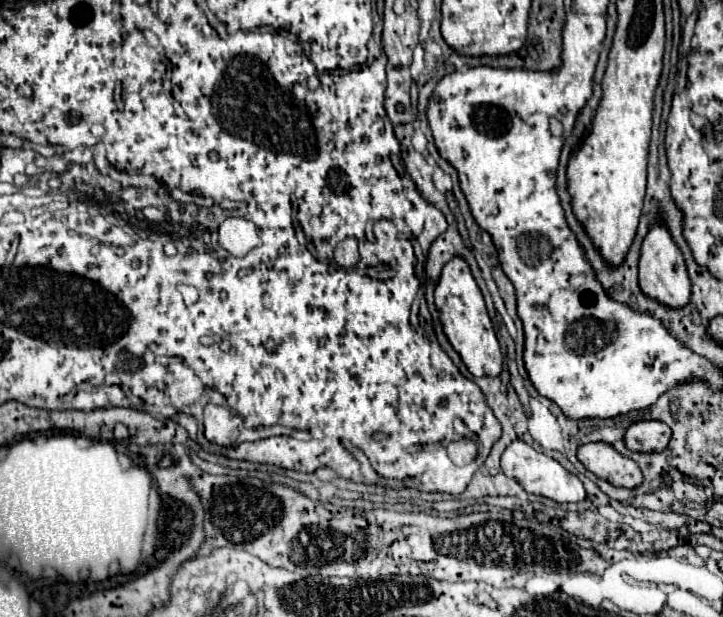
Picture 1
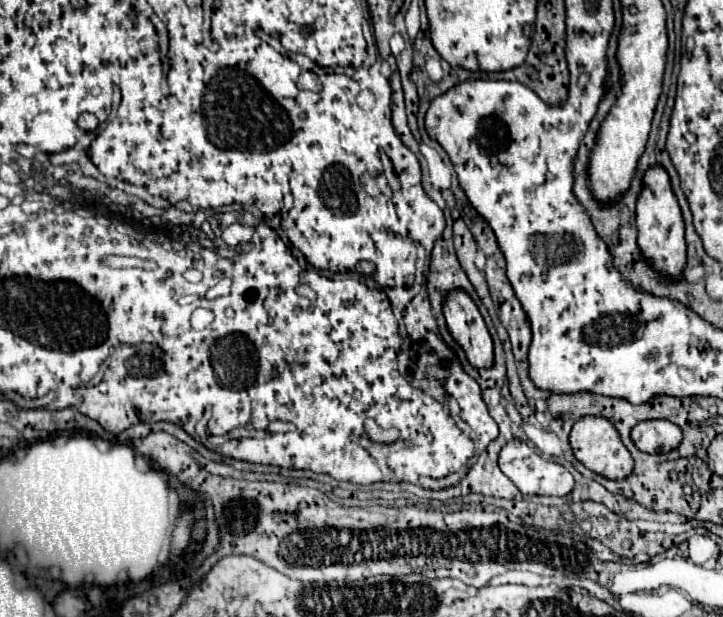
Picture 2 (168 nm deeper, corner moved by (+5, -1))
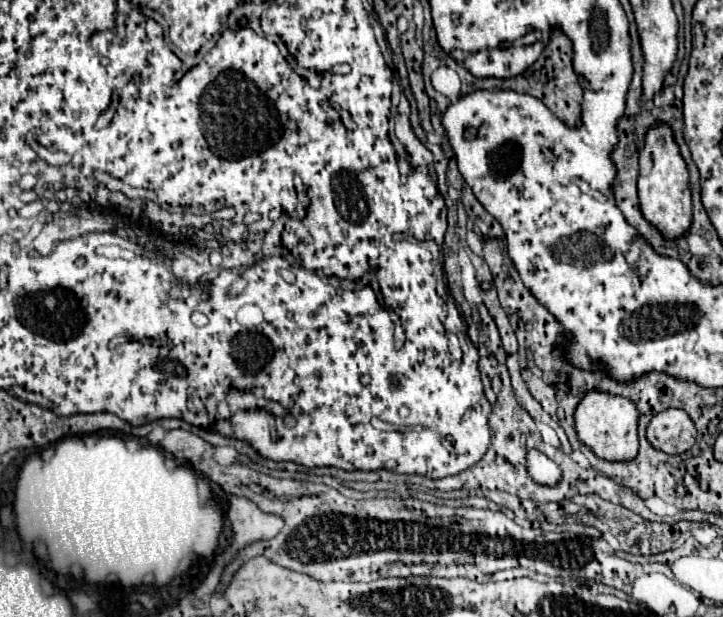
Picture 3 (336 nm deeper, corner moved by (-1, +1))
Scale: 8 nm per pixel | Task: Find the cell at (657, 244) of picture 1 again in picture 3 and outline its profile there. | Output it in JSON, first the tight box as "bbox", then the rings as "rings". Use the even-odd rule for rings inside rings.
{"bbox":[639,124,693,240],"rings":[[[655,124],[649,128],[645,146],[639,152],[639,200],[645,220],[653,224],[665,240],[677,240],[689,232],[693,222],[689,172],[667,124]]]}

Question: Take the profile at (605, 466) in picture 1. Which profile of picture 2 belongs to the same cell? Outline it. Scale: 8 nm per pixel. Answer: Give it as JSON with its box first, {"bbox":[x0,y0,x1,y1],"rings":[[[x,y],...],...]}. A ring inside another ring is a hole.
{"bbox":[569,416,633,478],"rings":[[[587,416],[587,418],[579,418],[573,428],[571,428],[571,436],[569,436],[571,448],[575,458],[589,470],[605,476],[605,478],[625,478],[631,474],[633,470],[633,458],[629,454],[629,450],[623,446],[619,432],[615,430],[615,426],[611,426],[609,418],[603,416]]]}

